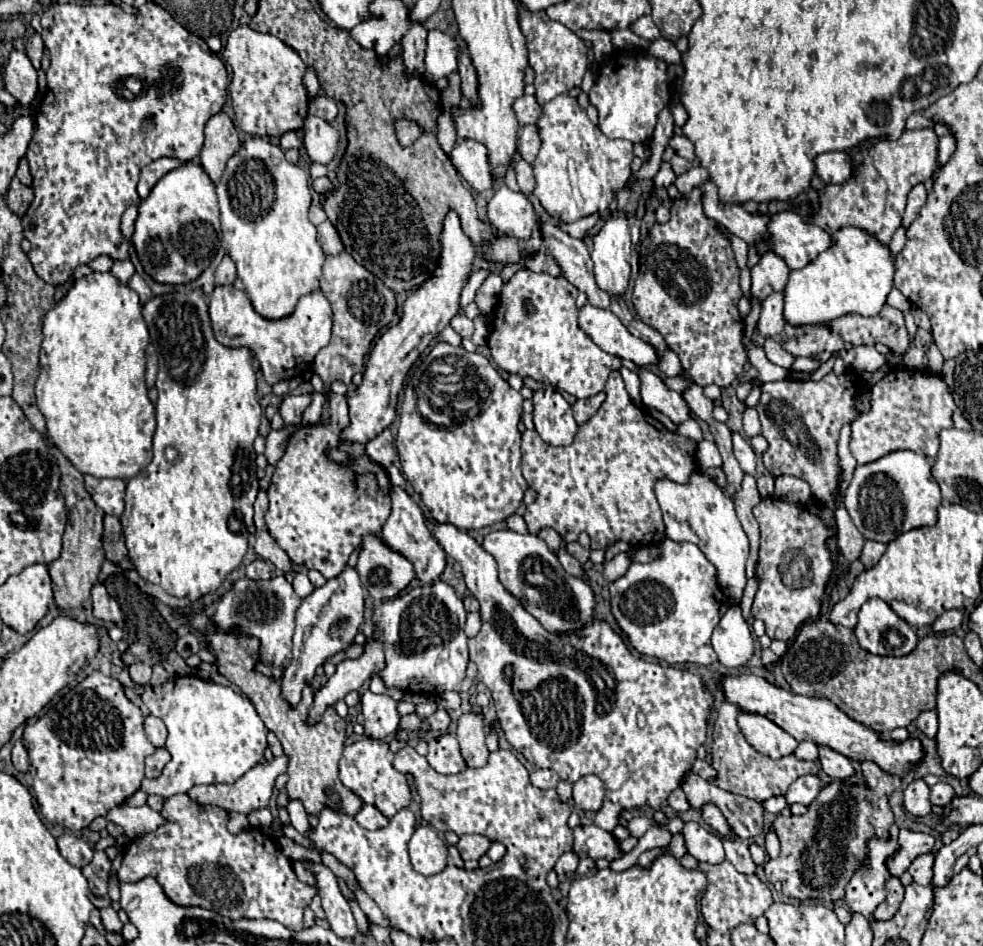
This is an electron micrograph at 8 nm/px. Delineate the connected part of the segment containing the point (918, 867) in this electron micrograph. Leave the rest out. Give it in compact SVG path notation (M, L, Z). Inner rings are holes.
M928 852L928 854L924 854L924 856L918 856L912 864L910 864L910 868L908 868L908 872L912 874L912 878L914 878L914 882L916 884L922 884L922 886L928 886L930 882L932 882L932 864L934 864L934 854L932 852Z

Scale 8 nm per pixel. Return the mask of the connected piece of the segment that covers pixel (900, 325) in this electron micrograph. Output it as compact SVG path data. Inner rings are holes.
M888 304L880 310L880 314L872 318L860 314L848 314L828 322L826 326L838 332L844 338L844 342L852 342L854 346L858 344L874 346L876 342L880 342L898 354L902 354L910 346L902 312Z

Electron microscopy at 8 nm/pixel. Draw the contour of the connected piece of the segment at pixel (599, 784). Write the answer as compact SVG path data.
M584 776L574 784L574 806L580 810L600 810L606 786L598 776Z

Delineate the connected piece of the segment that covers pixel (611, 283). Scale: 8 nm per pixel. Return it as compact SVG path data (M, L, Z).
M610 218L602 226L602 230L594 236L594 276L598 288L608 292L610 296L624 296L630 282L630 232L628 220Z

